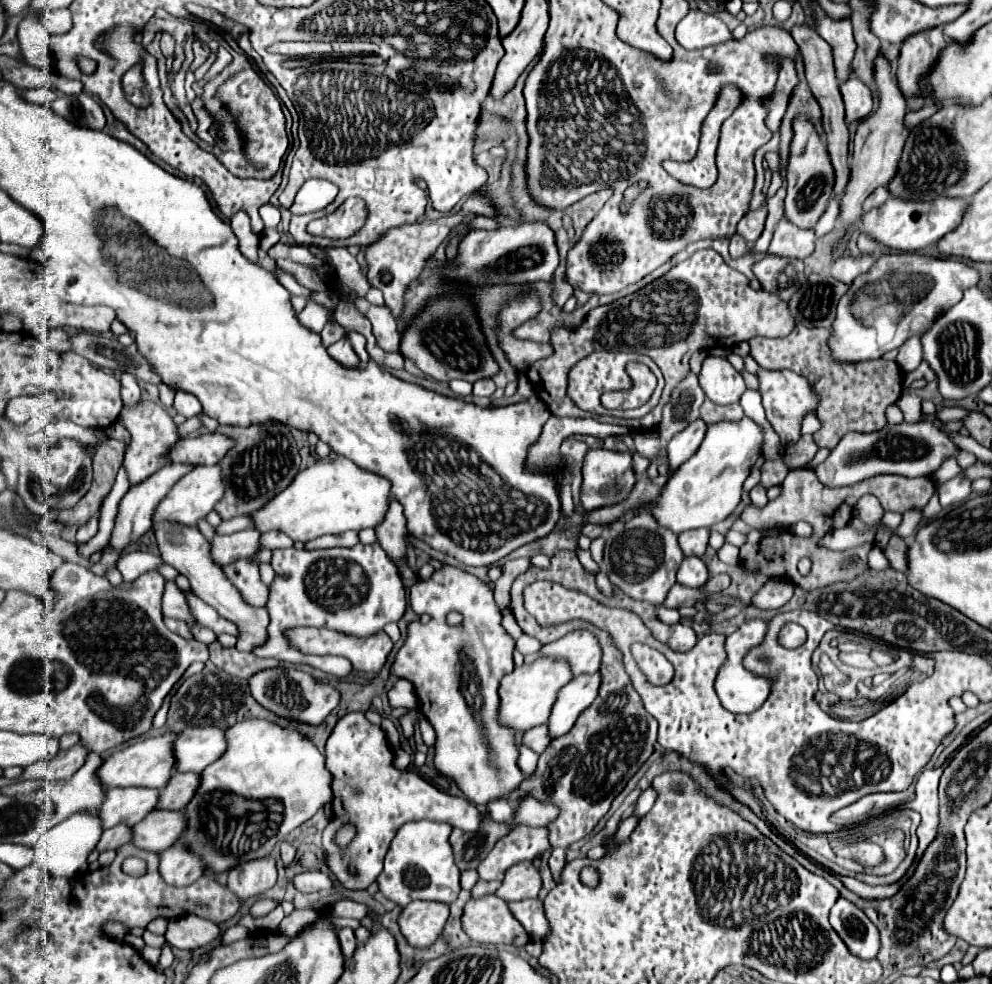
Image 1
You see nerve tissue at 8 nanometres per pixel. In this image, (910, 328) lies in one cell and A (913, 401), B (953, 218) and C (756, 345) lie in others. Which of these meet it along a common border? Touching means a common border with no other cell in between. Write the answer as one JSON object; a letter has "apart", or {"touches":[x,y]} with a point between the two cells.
{"A":"apart","B":{"touches":[903,251]},"C":{"touches":[846,360]}}

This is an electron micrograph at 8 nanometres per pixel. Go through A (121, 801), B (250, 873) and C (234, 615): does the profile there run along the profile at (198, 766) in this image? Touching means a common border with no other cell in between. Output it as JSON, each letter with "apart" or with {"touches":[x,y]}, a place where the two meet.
{"A":"apart","B":"apart","C":"apart"}

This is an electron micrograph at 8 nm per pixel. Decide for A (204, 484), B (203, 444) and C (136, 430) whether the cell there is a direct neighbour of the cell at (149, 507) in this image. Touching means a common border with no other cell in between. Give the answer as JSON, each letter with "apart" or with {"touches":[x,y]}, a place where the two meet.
{"A":{"touches":[168,492]},"B":{"touches":[183,462]},"C":{"touches":[149,476]}}

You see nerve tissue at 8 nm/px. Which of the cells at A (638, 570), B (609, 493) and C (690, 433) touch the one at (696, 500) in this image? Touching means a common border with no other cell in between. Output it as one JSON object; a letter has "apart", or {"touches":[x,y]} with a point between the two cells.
{"A":{"touches":[663,525]},"B":"apart","C":{"touches":[697,449]}}

